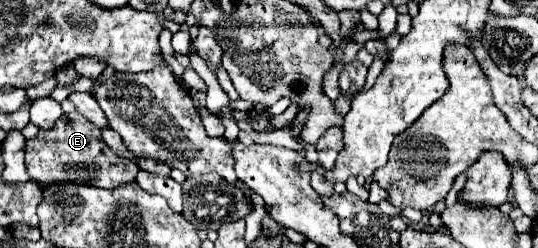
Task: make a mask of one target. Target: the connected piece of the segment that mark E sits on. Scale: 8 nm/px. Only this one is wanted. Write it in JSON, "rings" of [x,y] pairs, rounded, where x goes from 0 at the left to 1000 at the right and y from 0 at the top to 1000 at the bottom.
{"rings":[[[134,452],[130,476],[119,460],[104,516],[89,532],[71,532],[67,556],[52,565],[45,589],[48,613],[48,661],[52,702],[63,734],[74,742],[97,742],[97,726],[112,734],[141,734],[141,742],[171,742],[182,758],[216,758],[223,742],[249,734],[253,694],[260,685],[253,653],[216,629],[197,573],[190,565],[186,524],[156,484],[145,452]]]}

